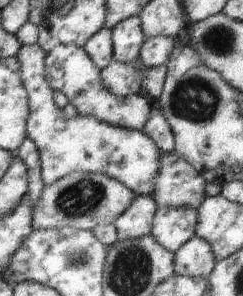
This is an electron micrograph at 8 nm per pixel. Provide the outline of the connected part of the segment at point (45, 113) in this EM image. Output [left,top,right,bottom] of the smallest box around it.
[16,44,161,197]

